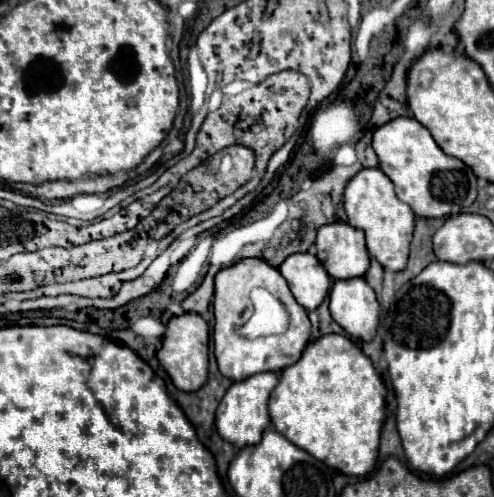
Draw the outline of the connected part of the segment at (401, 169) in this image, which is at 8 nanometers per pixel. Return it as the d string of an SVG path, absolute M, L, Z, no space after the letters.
M400 116L376 128L372 148L378 154L380 170L392 180L396 196L406 202L416 216L442 218L472 206L476 200L476 178L472 170L454 156L444 154L418 120Z

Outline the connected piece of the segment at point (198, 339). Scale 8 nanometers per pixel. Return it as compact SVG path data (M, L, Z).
M182 314L168 322L166 334L162 338L162 348L158 350L158 360L172 378L174 386L184 392L198 390L208 378L208 324L200 314Z

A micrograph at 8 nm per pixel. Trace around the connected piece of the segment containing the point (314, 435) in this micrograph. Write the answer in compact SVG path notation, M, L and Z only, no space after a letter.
M326 334L310 342L296 364L280 372L280 382L270 394L268 411L273 428L284 434L292 444L342 474L364 476L374 468L378 458L380 430L384 424L384 396L386 388L374 370L372 360L350 338Z

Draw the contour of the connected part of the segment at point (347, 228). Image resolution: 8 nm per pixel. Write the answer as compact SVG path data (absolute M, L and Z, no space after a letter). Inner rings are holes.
M332 222L318 228L316 256L334 280L364 276L370 264L364 232L346 222Z

